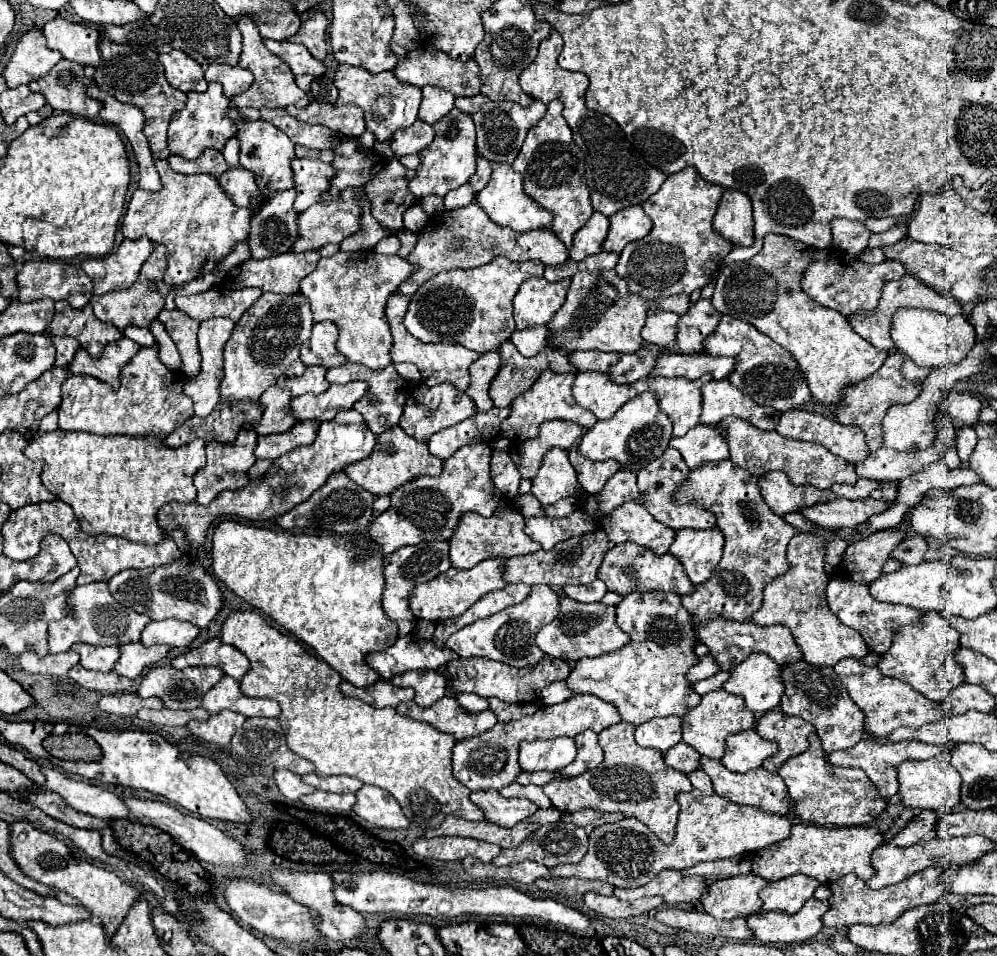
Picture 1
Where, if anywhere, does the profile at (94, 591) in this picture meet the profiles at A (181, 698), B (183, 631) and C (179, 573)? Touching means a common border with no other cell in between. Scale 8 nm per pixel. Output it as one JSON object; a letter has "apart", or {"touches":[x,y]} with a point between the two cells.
{"A":"apart","B":{"touches":[144,629]},"C":{"touches":[125,605]}}

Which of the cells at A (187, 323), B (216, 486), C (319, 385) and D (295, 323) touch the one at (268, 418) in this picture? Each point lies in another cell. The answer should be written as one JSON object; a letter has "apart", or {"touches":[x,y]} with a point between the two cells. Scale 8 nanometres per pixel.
{"A":"apart","B":{"touches":[253,430]},"C":{"touches":[286,388]},"D":{"touches":[265,390]}}

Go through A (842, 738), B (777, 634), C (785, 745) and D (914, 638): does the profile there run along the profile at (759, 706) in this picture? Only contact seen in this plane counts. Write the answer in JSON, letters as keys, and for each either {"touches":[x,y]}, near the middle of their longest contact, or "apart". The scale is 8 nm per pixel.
{"A":{"touches":[784,686]},"B":{"touches":[757,652]},"C":{"touches":[769,710]},"D":"apart"}

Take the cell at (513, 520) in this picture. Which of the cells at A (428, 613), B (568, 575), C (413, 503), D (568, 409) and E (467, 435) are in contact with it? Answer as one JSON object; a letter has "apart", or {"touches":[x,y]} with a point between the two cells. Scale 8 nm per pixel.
{"A":{"touches":[478,562]},"B":{"touches":[524,554]},"C":{"touches":[477,515]},"D":"apart","E":"apart"}

